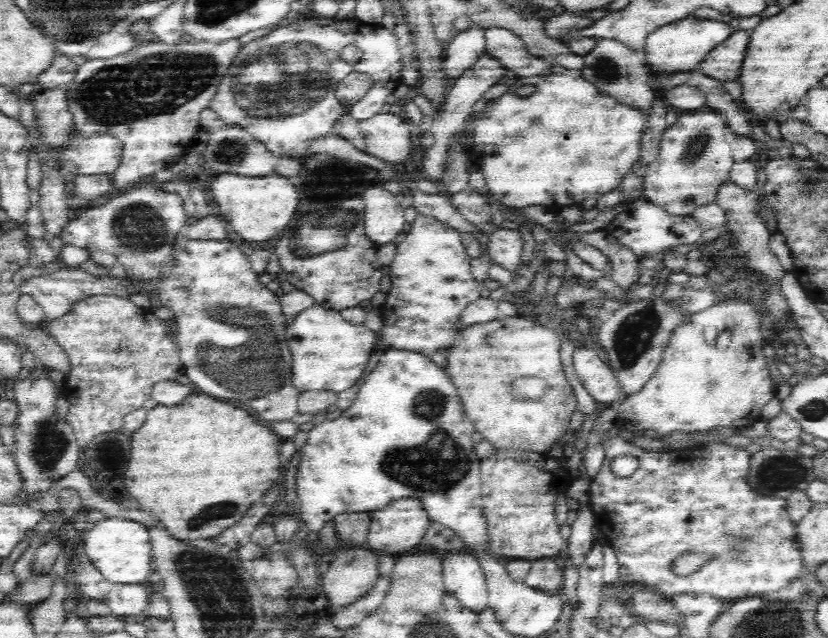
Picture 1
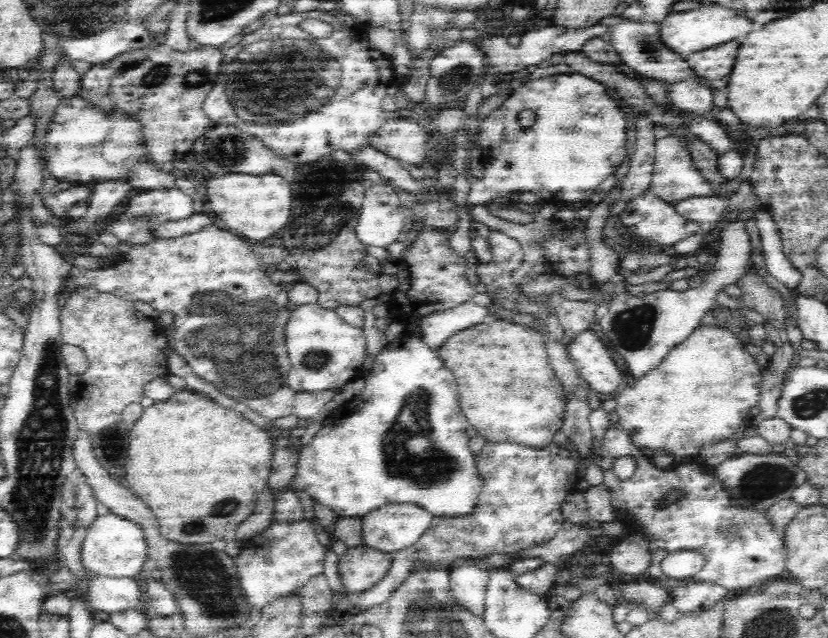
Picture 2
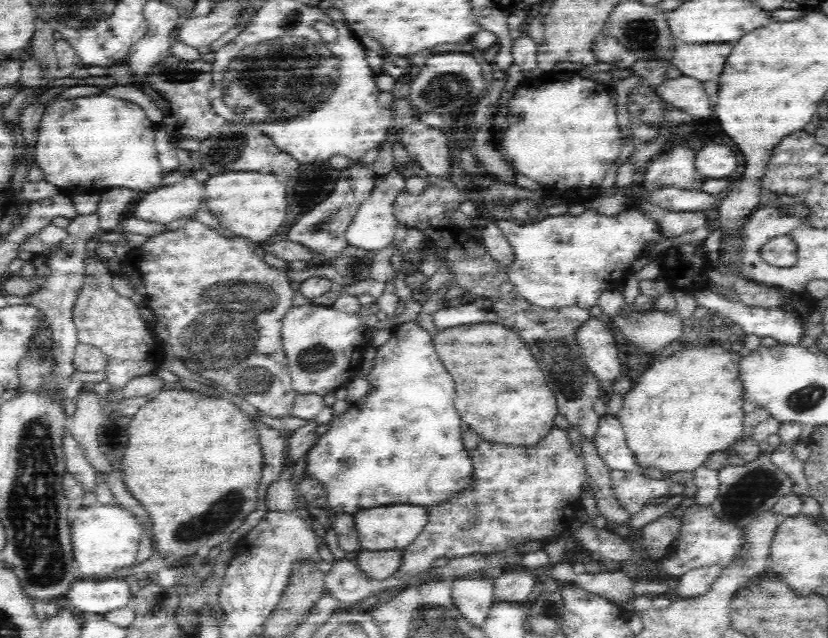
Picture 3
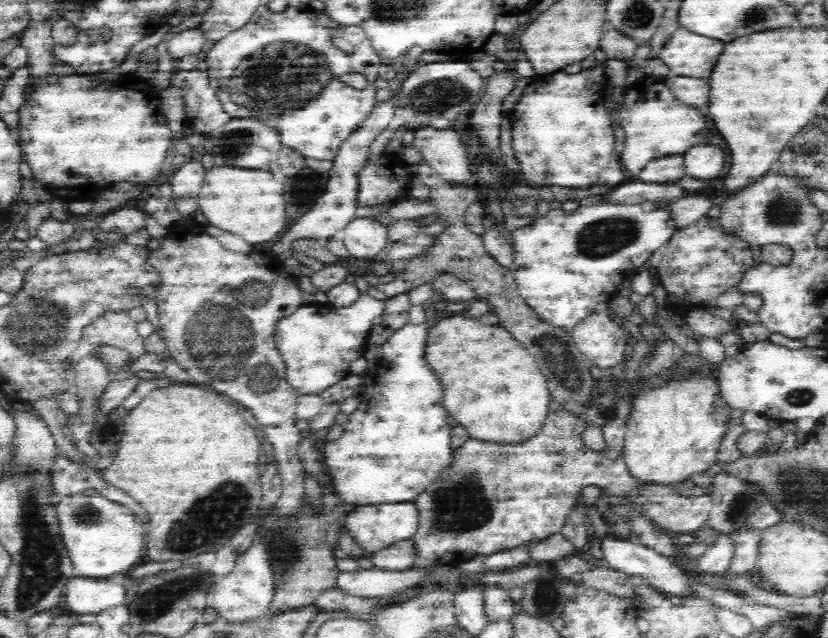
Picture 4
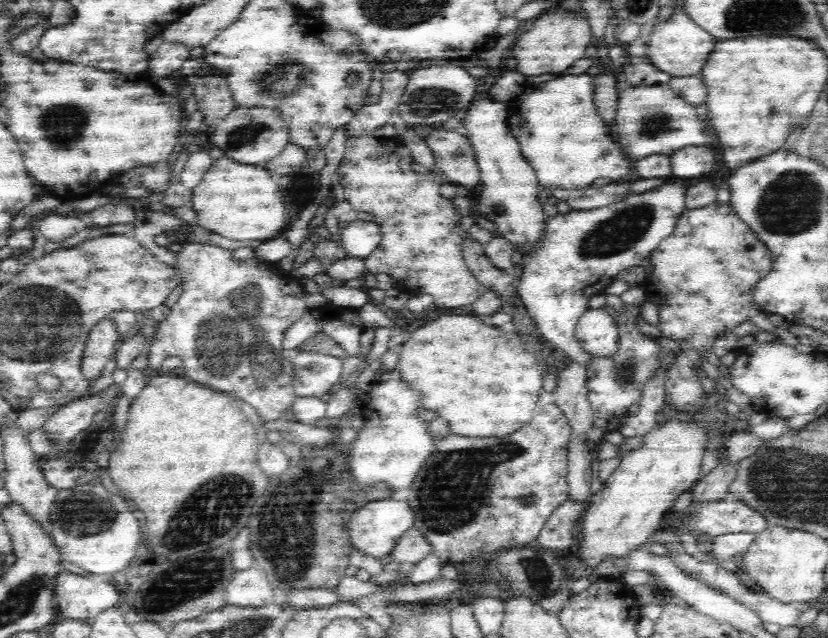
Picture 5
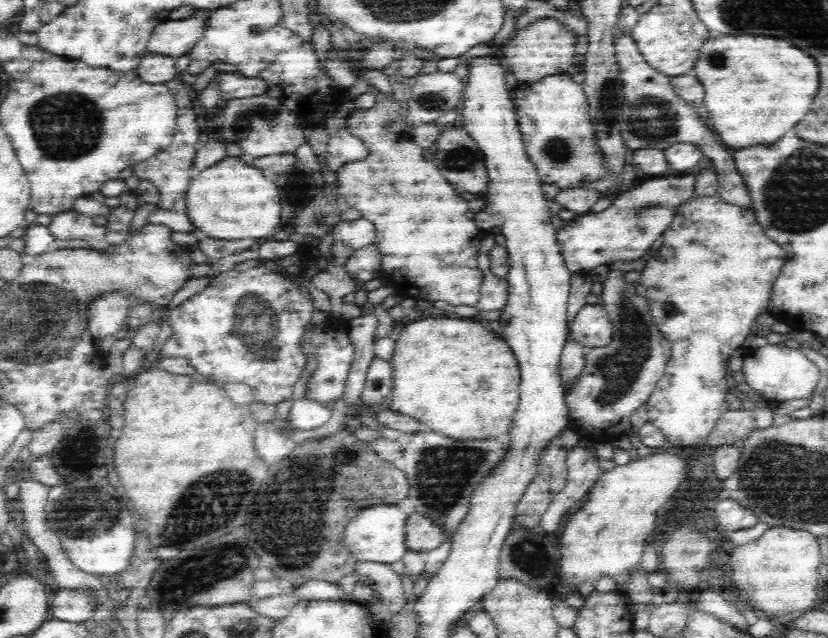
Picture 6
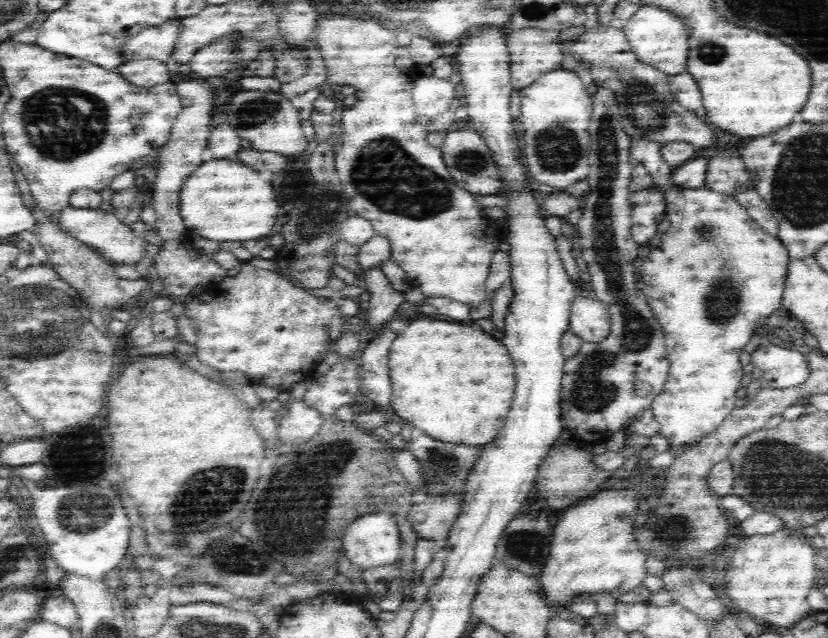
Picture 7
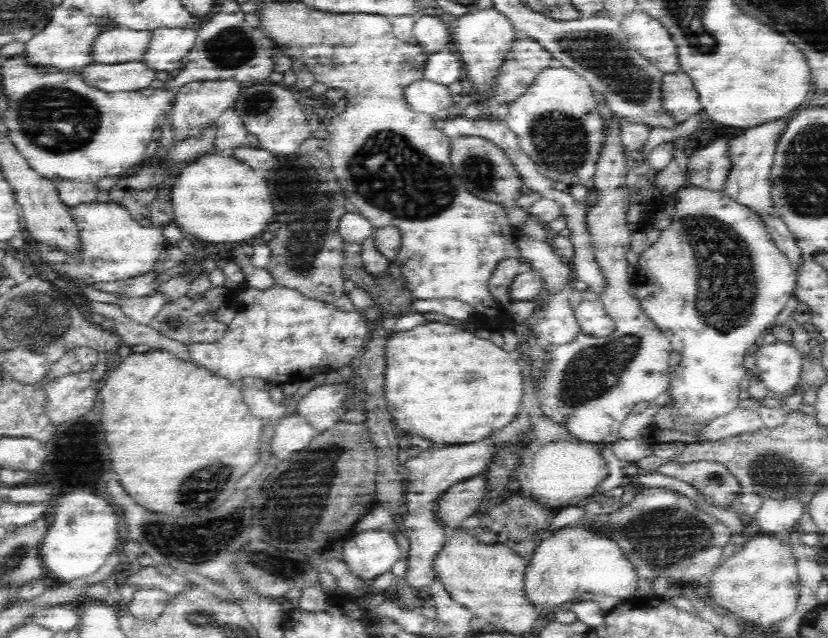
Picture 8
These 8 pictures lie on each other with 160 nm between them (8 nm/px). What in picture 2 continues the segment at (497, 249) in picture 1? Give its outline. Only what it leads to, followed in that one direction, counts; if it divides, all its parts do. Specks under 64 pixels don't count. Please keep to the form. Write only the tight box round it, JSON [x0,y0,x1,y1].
[487,231,524,273]

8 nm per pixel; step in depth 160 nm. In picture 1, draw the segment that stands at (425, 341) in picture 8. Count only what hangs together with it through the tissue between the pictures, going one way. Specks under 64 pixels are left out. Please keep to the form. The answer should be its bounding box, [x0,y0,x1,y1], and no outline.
[448,316,577,454]

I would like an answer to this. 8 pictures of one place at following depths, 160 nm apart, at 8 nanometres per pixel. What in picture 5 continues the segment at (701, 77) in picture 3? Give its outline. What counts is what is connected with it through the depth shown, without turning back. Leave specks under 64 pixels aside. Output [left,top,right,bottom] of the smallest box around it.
[647,10,716,77]

